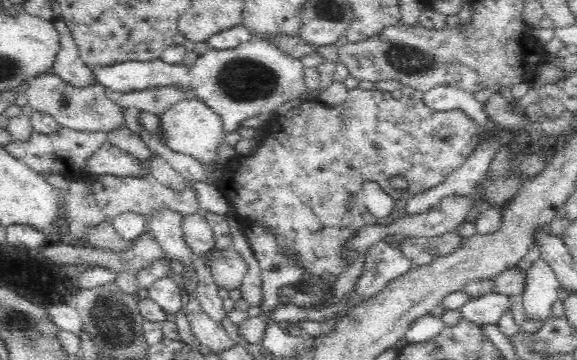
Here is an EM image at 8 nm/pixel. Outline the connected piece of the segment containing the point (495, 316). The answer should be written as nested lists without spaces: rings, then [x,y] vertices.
[[[486,293],[481,297],[471,298],[459,309],[462,321],[476,326],[498,324],[502,315],[511,309],[515,298],[498,293]]]

